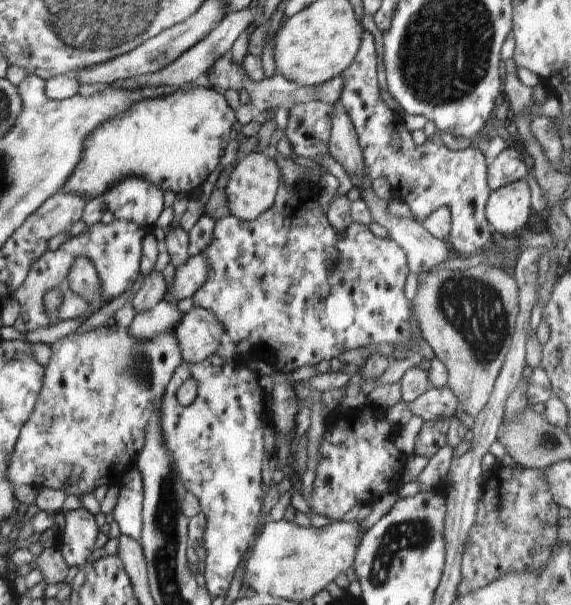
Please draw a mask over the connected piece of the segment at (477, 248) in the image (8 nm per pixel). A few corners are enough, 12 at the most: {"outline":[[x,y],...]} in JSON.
{"outline":[[364,30],[340,74],[367,177],[418,222],[449,208],[458,256],[486,253],[484,151],[416,146],[380,97]]}

